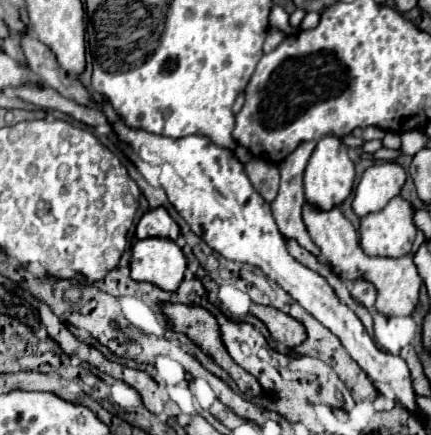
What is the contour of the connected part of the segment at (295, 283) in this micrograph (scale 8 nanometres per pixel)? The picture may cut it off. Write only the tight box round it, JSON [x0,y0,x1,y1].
[21,29,415,409]

